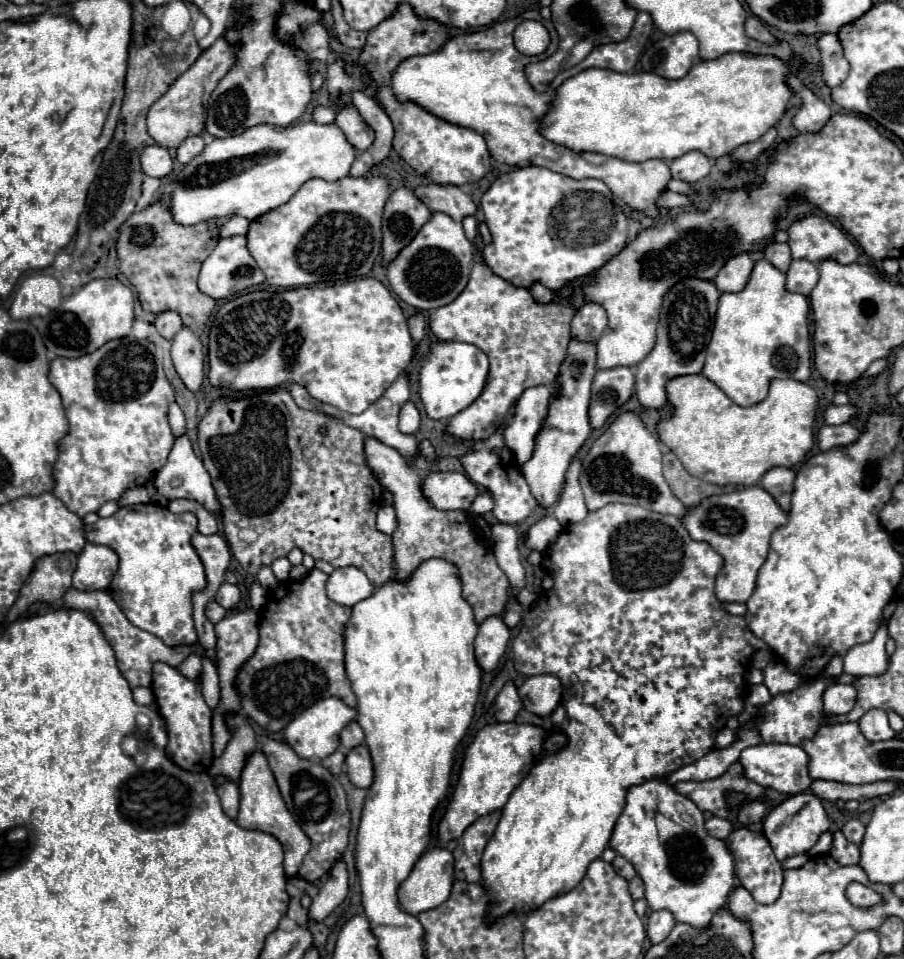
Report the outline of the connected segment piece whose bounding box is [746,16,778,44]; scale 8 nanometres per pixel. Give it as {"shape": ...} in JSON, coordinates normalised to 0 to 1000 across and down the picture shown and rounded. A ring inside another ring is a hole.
{"shape":[[[830,17],[830,19],[825,21],[825,35],[827,35],[830,40],[834,40],[834,42],[845,44],[845,46],[858,46],[858,44],[861,44],[861,42],[841,25],[841,21],[838,21],[836,17]]]}

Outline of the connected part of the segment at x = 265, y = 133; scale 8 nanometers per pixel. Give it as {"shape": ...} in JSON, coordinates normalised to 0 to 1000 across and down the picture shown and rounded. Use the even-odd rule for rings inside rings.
{"shape":[[[330,127],[319,133],[305,131],[283,131],[274,133],[265,142],[252,142],[248,146],[237,144],[235,150],[226,154],[221,163],[217,163],[210,171],[201,173],[192,186],[192,200],[190,200],[190,225],[197,234],[210,236],[232,227],[246,225],[270,225],[281,229],[312,213],[316,213],[327,198],[341,190],[343,186],[356,186],[361,190],[372,190],[385,184],[385,177],[392,169],[392,154],[385,150],[381,138],[372,133],[372,129],[352,129],[352,127]]]}

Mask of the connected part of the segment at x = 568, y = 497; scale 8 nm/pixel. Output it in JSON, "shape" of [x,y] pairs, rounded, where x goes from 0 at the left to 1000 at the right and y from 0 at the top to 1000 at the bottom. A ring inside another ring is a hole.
{"shape":[[[635,480],[628,488],[624,515],[622,515],[622,519],[617,523],[617,532],[615,532],[615,542],[622,548],[633,546],[633,544],[642,544],[650,536],[648,526],[646,526],[646,517],[644,517],[642,505],[639,505],[639,492],[642,492],[642,482]]]}

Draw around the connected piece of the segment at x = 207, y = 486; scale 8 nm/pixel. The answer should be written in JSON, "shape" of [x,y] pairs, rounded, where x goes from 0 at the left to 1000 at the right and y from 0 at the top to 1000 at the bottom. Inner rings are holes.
{"shape":[[[206,453],[201,455],[195,455],[192,459],[192,465],[190,465],[190,471],[186,475],[186,482],[181,484],[181,488],[177,488],[177,492],[173,494],[170,498],[170,509],[177,517],[186,519],[186,521],[192,521],[192,519],[210,519],[210,521],[217,521],[219,526],[223,526],[232,536],[246,536],[246,526],[239,517],[239,511],[235,507],[235,498],[230,494],[230,490],[226,488],[223,480],[215,473],[212,469],[212,461]],[[192,498],[199,498],[201,503],[199,505],[190,505]]]}

